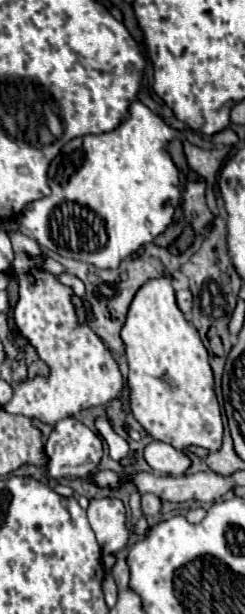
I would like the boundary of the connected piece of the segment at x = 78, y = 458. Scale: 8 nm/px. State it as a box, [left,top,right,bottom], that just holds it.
[46,417,102,479]

